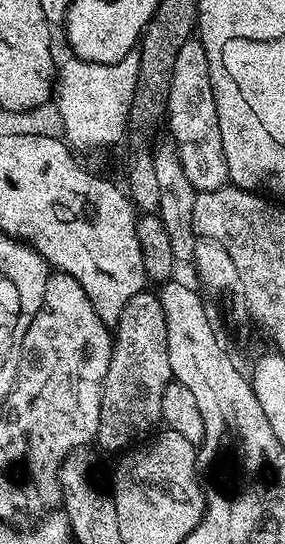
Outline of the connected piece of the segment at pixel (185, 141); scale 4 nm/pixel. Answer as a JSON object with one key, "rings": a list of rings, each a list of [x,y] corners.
{"rings":[[[194,36],[178,51],[174,59],[174,72],[170,80],[170,96],[166,111],[167,133],[178,148],[178,156],[182,160],[182,169],[186,172],[186,183],[193,186],[193,191],[217,190],[229,185],[226,156],[222,152],[222,132],[218,128],[218,108],[214,100],[214,88],[210,84],[210,60],[206,60],[206,48],[199,37]]]}

